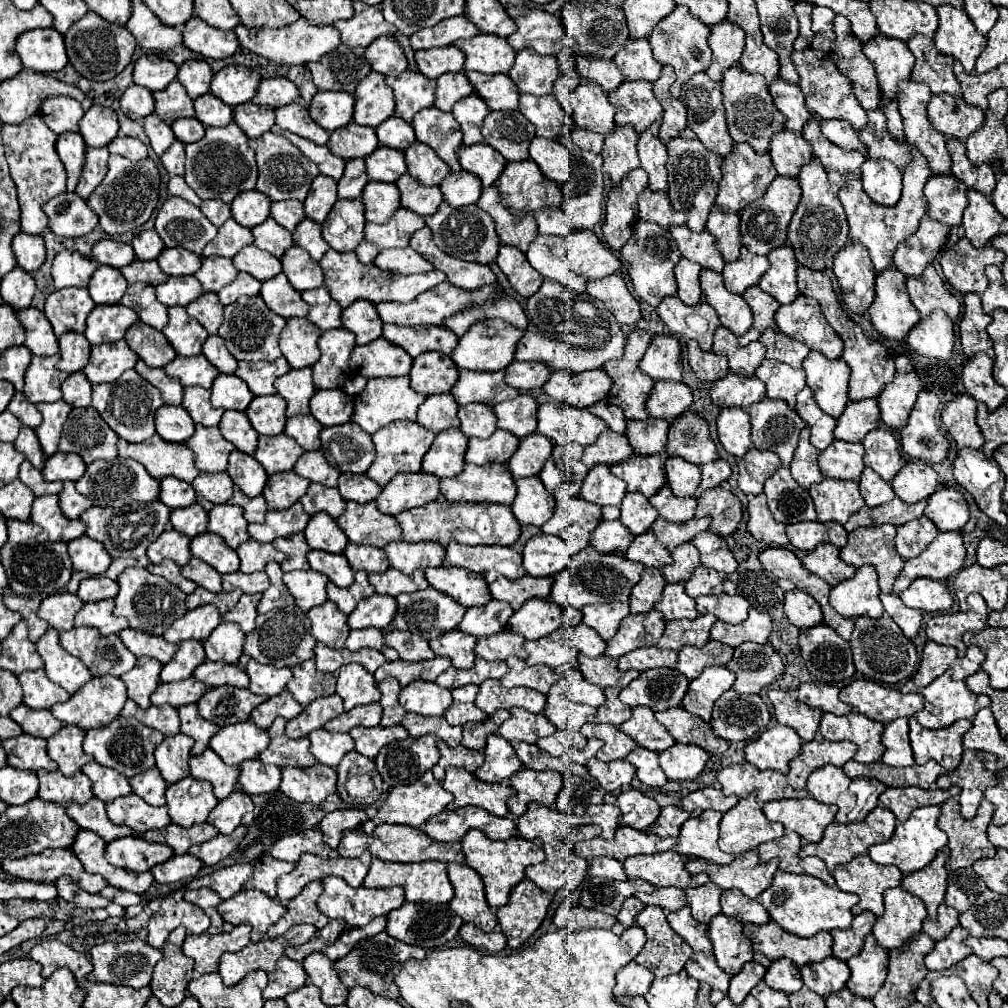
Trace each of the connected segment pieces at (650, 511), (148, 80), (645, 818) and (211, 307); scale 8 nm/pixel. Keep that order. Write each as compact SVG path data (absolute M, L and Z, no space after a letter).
M627 493L623 497L621 521L629 527L629 531L633 535L645 533L657 517L659 517L659 513L655 511L655 507L649 505L647 497L643 497L641 493Z
M143 55L135 63L133 81L151 91L165 89L177 77L177 65L159 55Z
M637 789L621 791L617 797L617 803L621 809L619 825L629 825L633 829L645 831L659 817L659 805L655 803L655 799L643 795Z
M203 293L187 307L187 313L193 319L197 319L207 329L209 335L215 335L219 325L223 323L223 305L217 293Z

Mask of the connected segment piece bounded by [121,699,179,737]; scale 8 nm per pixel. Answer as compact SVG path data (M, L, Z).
M127 699L121 715L135 717L137 721L145 723L147 727L161 731L165 737L179 733L179 715L171 705L159 705L159 707L151 705L149 709L139 709L139 705L135 705L135 701Z

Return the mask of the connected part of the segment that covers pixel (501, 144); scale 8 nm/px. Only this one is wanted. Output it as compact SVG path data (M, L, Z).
M517 109L491 111L483 123L483 139L507 161L525 161L529 159L529 145L535 139L535 127Z

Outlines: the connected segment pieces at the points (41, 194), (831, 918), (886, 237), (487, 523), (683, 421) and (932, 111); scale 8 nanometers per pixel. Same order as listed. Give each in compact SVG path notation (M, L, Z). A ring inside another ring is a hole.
M39 115L25 119L19 125L3 125L3 145L11 177L17 185L21 205L21 231L41 235L47 229L47 215L41 205L65 191L65 169L55 151L57 135L43 123Z
M777 871L773 885L765 889L757 901L769 911L771 919L783 925L789 933L795 933L799 937L811 937L819 931L831 931L831 929L847 929L853 921L851 907L859 901L853 893L845 893L837 887L829 887L817 877L811 875L793 875L785 871Z
M907 145L911 149L911 165L907 165L907 169L903 169L903 195L899 199L897 205L893 207L881 207L871 203L871 199L865 195L863 187L861 187L861 179L855 173L847 173L847 183L839 189L839 201L845 207L847 213L847 221L849 221L849 237L859 241L871 255L873 265L877 271L883 271L889 263L891 257L897 249L899 243L903 243L911 233L915 233L919 219L925 215L927 211L927 201L923 201L923 185L931 175L931 169L927 165L927 159L911 145Z
M437 503L407 509L397 515L403 527L403 541L439 541L447 547L451 541L463 545L513 545L521 535L521 525L515 521L511 507L499 503Z
M693 411L679 415L669 427L667 441L669 457L683 457L695 465L703 465L717 459L715 443L709 437L709 427L703 417Z
M947 93L933 95L927 105L931 125L947 139L965 141L973 131L981 129L985 113L963 101L963 97L951 97Z

